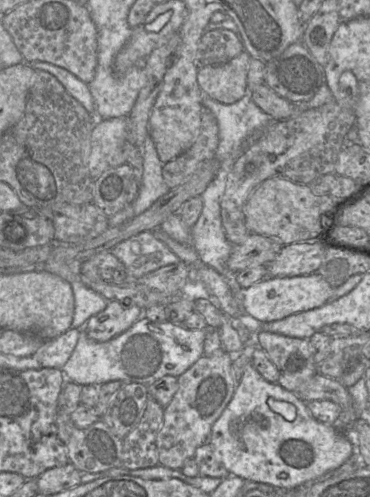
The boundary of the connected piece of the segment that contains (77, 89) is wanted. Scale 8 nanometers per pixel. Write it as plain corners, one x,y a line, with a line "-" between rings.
28,62
35,70
52,74
64,86
65,90
74,97
91,114
96,115
95,104
88,84
78,79
68,70
47,62

